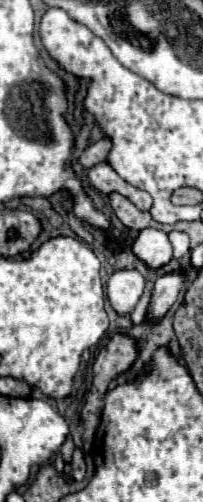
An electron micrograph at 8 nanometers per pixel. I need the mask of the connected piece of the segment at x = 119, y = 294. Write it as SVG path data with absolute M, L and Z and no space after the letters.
M117 270L107 280L107 298L119 314L131 314L143 294L145 278L139 270Z

